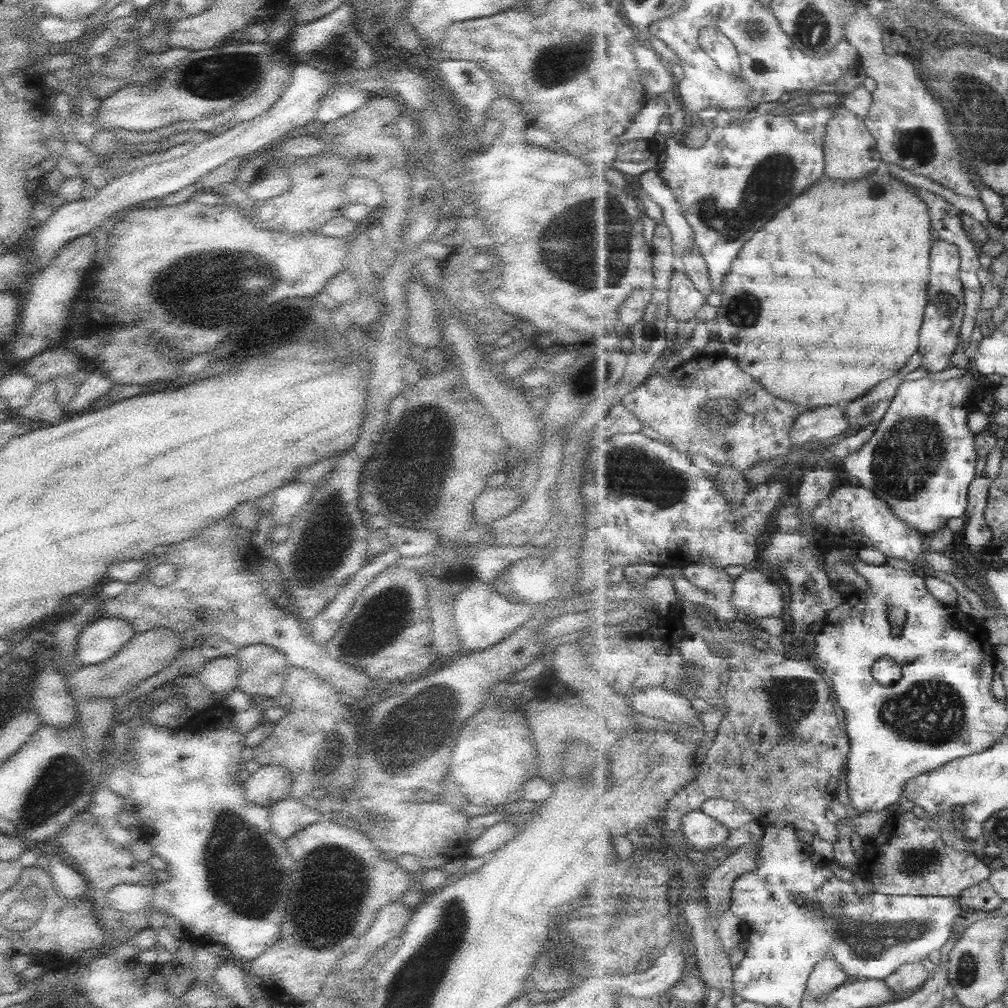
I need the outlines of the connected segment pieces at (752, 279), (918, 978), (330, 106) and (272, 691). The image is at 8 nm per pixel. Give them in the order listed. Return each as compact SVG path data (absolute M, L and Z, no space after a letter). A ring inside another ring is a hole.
M884 168L854 182L830 180L828 176L824 176L823 180L822 184L810 188L806 196L800 196L796 204L786 208L786 212L780 212L776 216L778 220L772 219L770 224L766 224L760 232L757 232L758 236L750 239L750 244L746 244L742 254L735 260L731 272L724 279L724 304L722 308L718 308L715 321L718 324L716 331L725 345L724 354L728 352L730 358L738 360L738 364L742 364L742 368L748 374L752 374L756 380L762 380L760 384L766 390L774 392L774 396L786 402L794 402L809 411L838 404L850 404L859 400L877 388L880 383L897 375L910 362L910 358L920 351L921 331L930 303L932 258L934 243L937 240L934 234L934 220L930 216L930 206L926 204L926 200L922 200L918 189L896 178Z
M912 962L912 964L900 966L898 971L884 981L887 986L894 988L900 997L908 998L928 982L931 974L932 972L928 972L924 964Z
M350 84L334 86L322 98L315 118L323 124L334 122L334 120L338 120L338 118L342 118L342 116L346 116L346 114L364 106L370 100L370 96L372 94L364 92L360 88L354 88Z
M252 644L237 654L240 667L237 688L251 696L276 698L283 693L289 667L287 656L268 644Z

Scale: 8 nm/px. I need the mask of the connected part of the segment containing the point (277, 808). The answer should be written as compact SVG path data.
M286 798L269 808L270 821L274 832L288 840L294 834L298 834L308 825L315 824L321 820L321 810L311 810L300 800Z

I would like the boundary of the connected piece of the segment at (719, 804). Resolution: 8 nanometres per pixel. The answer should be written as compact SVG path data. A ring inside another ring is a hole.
M725 799L708 800L701 809L707 816L716 818L726 828L735 832L756 818L743 805Z

